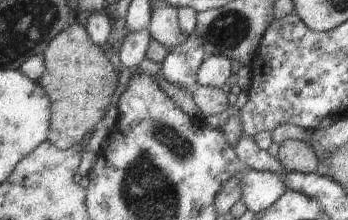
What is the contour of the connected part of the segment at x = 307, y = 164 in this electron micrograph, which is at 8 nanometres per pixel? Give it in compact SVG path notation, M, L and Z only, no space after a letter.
M287 140L278 144L276 159L286 171L303 174L319 172L320 164L310 145L299 140Z

